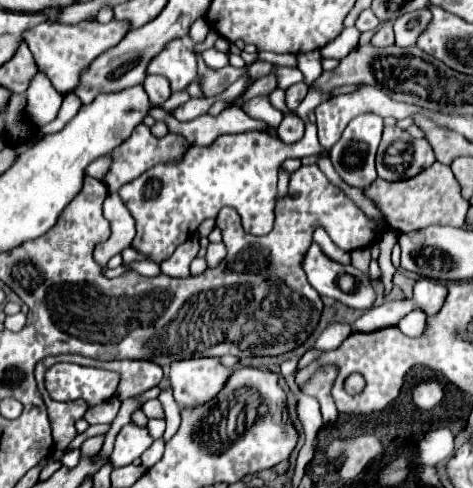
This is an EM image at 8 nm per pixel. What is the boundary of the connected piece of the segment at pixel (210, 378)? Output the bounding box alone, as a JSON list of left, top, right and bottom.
[169,358,231,408]

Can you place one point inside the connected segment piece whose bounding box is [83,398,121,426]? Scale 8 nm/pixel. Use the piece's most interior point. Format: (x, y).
(104, 413)

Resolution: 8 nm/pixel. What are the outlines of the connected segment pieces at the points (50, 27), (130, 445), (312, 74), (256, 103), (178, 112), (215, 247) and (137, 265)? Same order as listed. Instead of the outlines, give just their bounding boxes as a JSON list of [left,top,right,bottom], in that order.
[[25,18,131,94],[109,424,153,470],[297,50,323,86],[241,96,283,128],[171,98,213,120],[207,242,225,268],[123,260,161,276]]

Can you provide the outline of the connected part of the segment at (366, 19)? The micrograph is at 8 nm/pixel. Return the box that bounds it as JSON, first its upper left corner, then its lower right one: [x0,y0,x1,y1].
[355,8,379,32]

